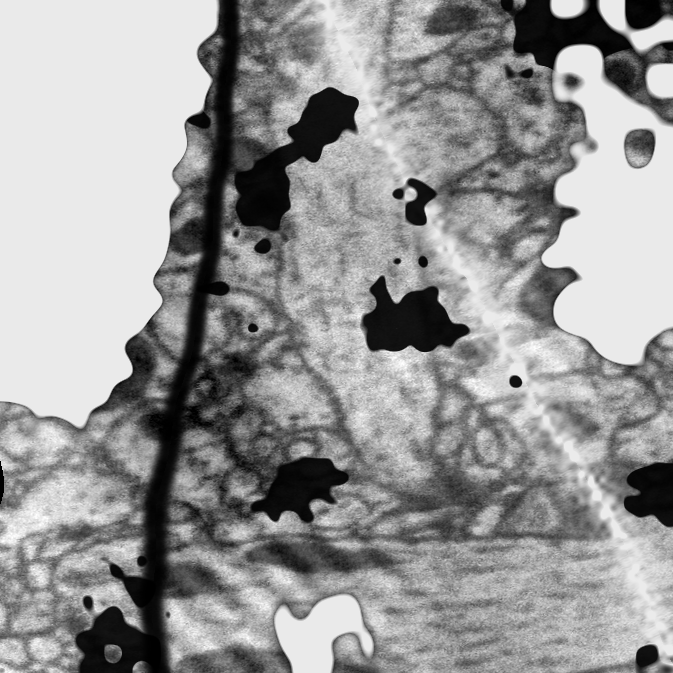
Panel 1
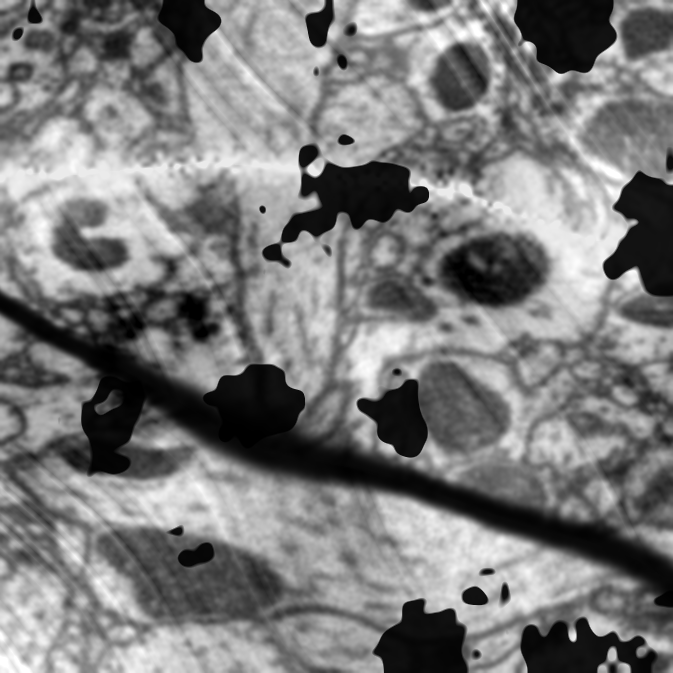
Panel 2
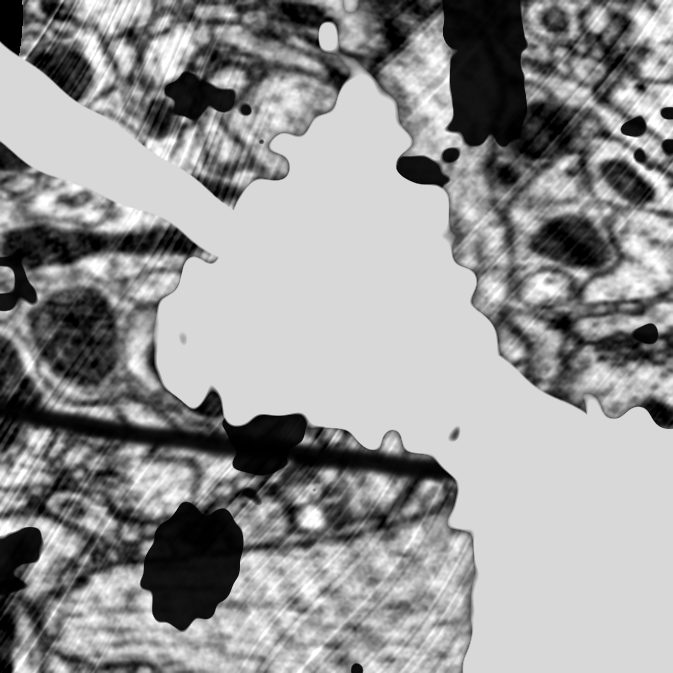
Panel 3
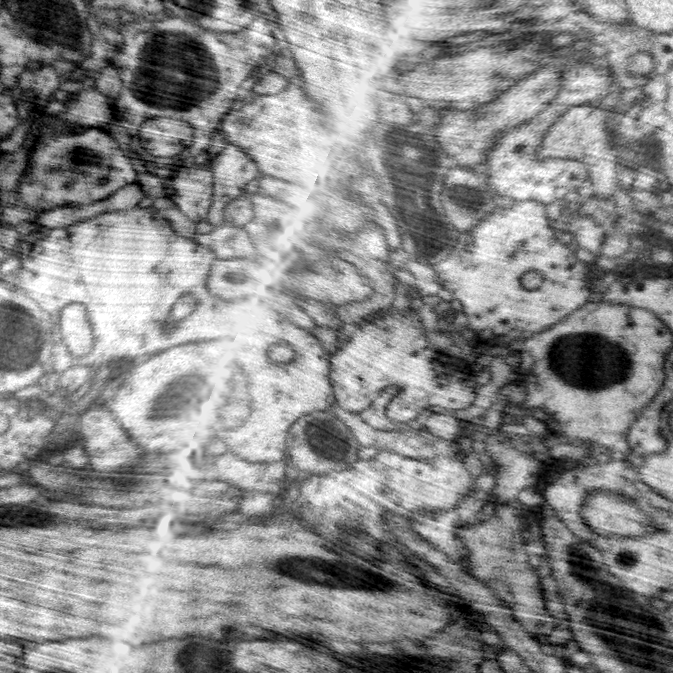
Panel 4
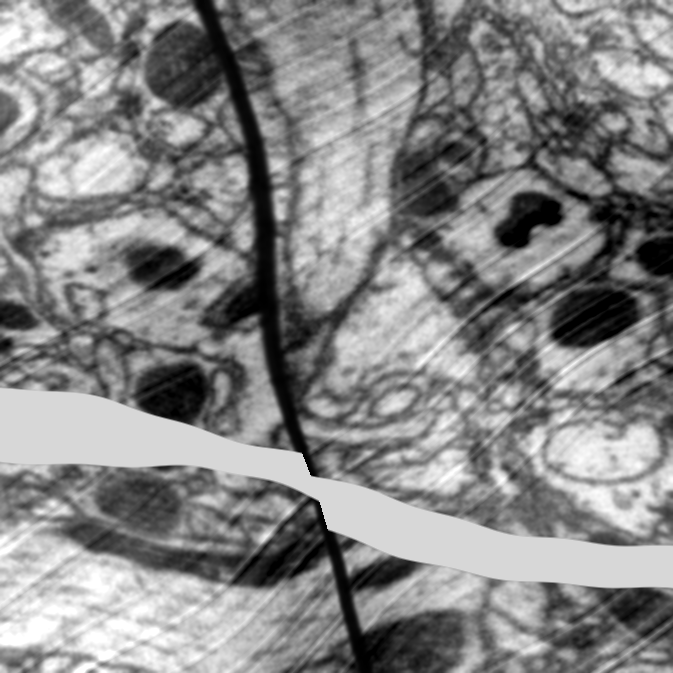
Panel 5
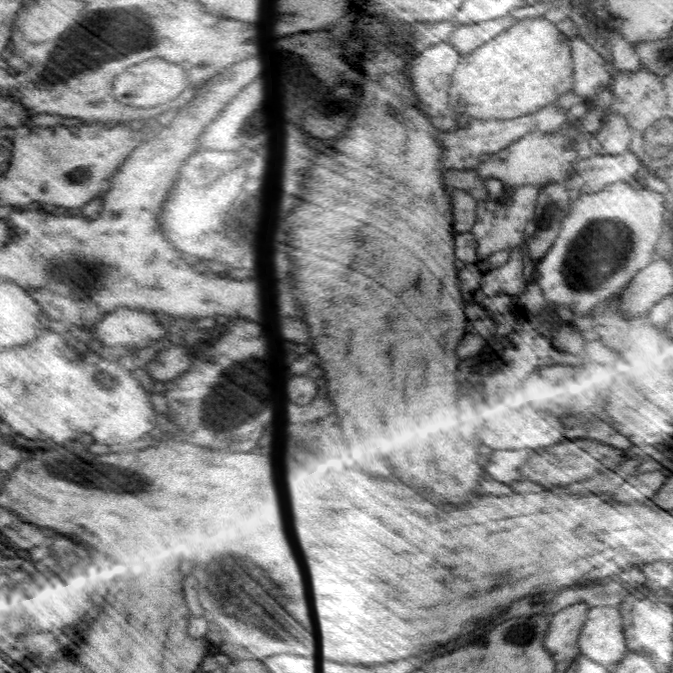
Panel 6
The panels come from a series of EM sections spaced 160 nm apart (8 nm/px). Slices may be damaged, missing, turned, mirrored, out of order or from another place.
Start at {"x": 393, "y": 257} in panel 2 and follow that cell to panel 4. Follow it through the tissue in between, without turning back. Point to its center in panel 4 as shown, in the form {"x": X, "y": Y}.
{"x": 137, "y": 275}

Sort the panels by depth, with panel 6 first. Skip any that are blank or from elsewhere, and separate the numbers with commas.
6, 3, 1, 2, 5, 4

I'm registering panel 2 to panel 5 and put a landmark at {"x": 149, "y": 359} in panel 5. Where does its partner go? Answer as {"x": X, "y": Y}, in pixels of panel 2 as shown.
{"x": 487, "y": 373}

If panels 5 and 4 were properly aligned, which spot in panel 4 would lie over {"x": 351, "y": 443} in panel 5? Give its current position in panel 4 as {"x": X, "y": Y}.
{"x": 366, "y": 441}

